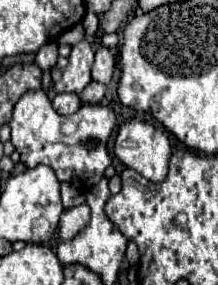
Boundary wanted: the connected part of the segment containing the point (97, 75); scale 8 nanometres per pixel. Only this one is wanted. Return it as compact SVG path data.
M100 46L96 50L96 60L92 64L92 80L96 82L102 82L102 84L108 84L112 80L112 72L114 72L114 52Z

